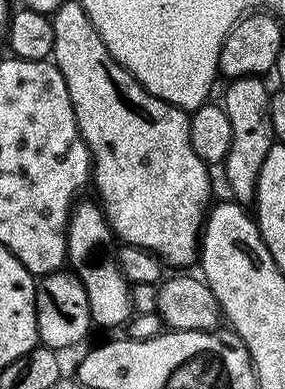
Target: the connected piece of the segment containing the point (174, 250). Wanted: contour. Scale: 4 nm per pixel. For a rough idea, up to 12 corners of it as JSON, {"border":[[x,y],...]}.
{"border":[[74,71],[94,188],[121,244],[202,255],[210,168],[189,112]]}

